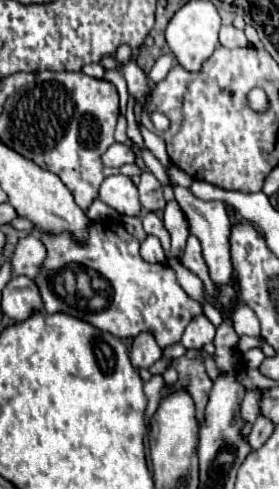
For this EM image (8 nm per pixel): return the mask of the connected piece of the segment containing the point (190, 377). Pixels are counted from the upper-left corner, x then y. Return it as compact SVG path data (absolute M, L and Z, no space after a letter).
M181 356L171 360L171 368L177 370L181 386L185 386L185 390L189 390L189 394L193 396L197 406L197 420L201 420L205 412L205 402L209 398L209 390L213 384L205 372L203 362L197 362L197 358L189 360L187 356Z

